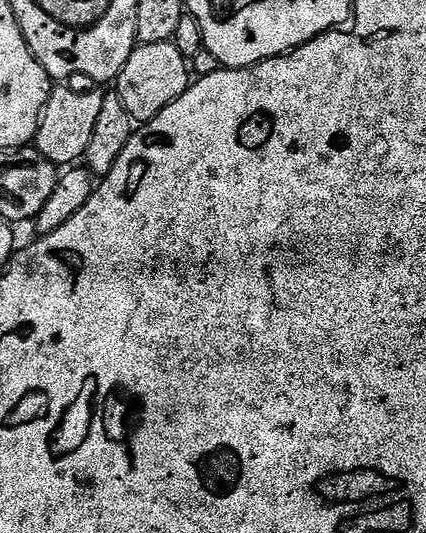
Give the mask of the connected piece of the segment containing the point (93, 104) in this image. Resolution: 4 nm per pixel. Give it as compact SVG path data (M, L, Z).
M86 87L83 93L74 89L51 88L50 98L42 108L42 118L38 124L38 133L32 145L44 159L59 167L70 167L81 162L88 151L88 142L92 140L92 130L100 115L100 106L104 103L103 90L98 87Z

